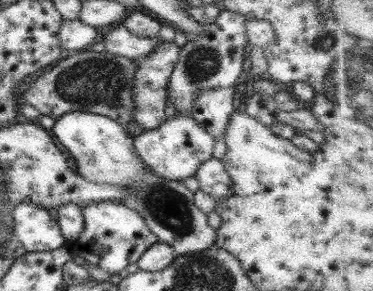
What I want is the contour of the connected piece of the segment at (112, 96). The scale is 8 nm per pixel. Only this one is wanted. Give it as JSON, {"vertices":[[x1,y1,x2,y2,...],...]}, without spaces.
{"vertices":[[87,48,59,59,48,67,47,71,29,81,27,88,18,98,52,119,59,118,66,112,89,112,106,116,119,124,125,132,135,136,142,132,131,118,131,112,135,110,132,91,135,71,136,64,132,60,111,52,99,53]]}

